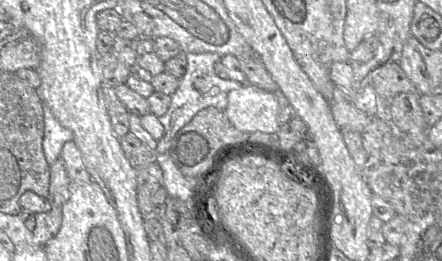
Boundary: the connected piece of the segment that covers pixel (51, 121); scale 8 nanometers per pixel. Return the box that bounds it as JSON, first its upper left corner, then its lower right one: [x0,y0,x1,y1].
[42,104,74,166]

